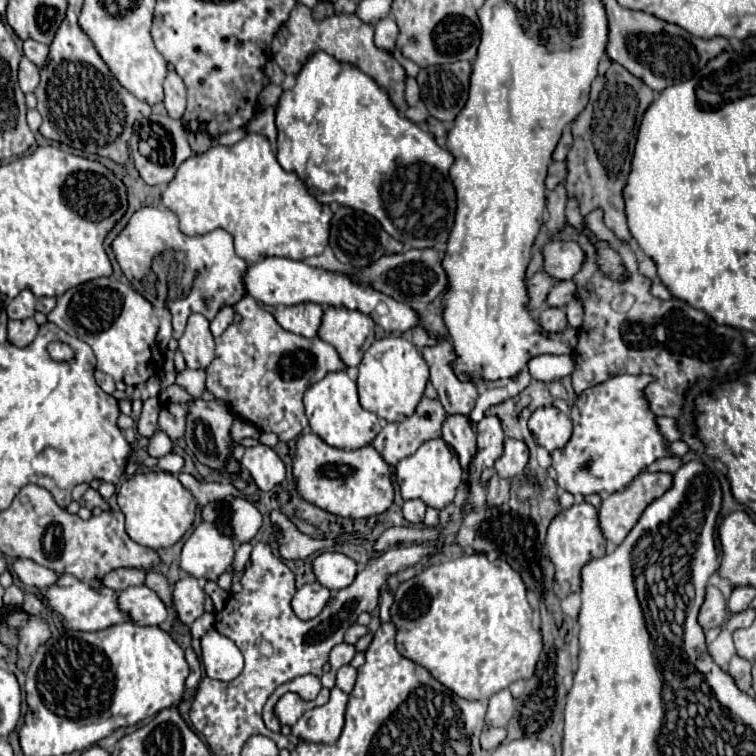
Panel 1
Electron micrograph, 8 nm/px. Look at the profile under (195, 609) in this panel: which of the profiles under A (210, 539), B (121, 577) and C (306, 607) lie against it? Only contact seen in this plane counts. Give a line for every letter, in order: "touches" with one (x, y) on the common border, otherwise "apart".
A: touches (193, 576)
B: apart
C: apart

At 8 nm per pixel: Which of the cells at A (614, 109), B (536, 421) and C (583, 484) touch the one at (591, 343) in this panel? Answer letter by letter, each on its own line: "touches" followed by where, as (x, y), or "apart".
A: touches (609, 227)
B: apart
C: touches (629, 374)

